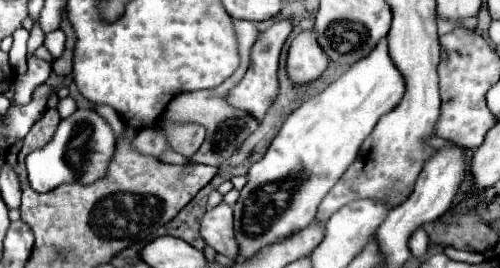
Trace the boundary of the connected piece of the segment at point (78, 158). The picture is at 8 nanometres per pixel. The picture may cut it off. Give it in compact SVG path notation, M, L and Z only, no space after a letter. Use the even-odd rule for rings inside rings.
M76 110L70 118L62 120L54 138L40 150L34 150L26 158L26 168L28 168L28 180L30 186L36 192L48 192L60 184L68 182L80 182L80 184L90 184L100 180L114 156L116 148L116 138L110 126L106 126L104 118L98 118L94 110Z

